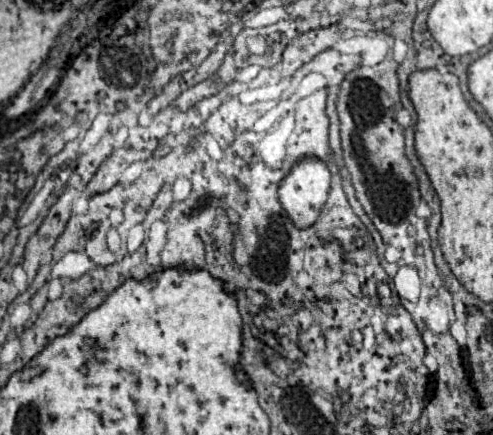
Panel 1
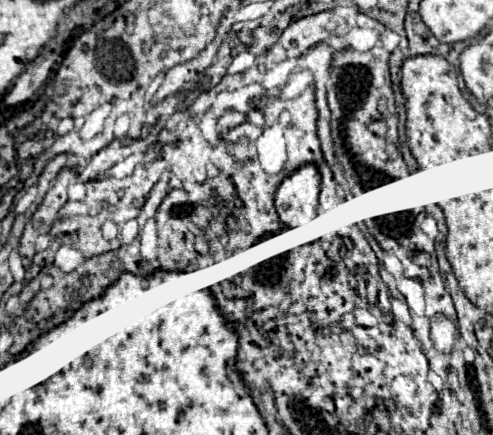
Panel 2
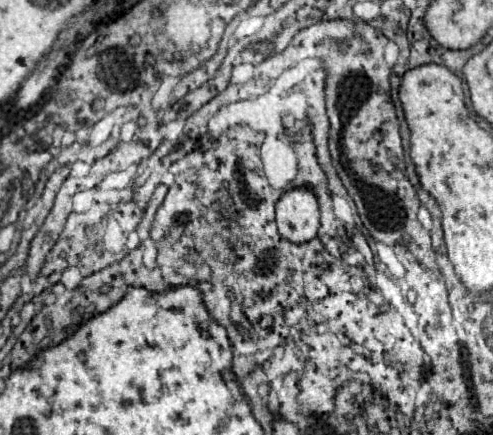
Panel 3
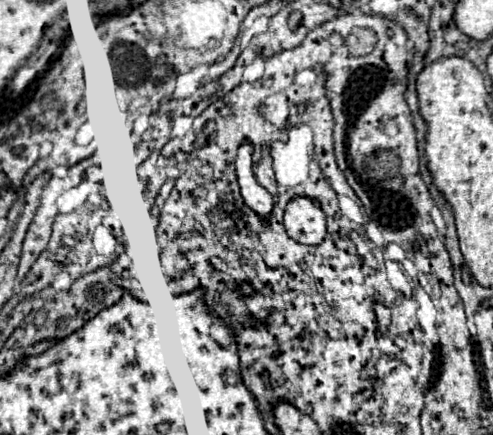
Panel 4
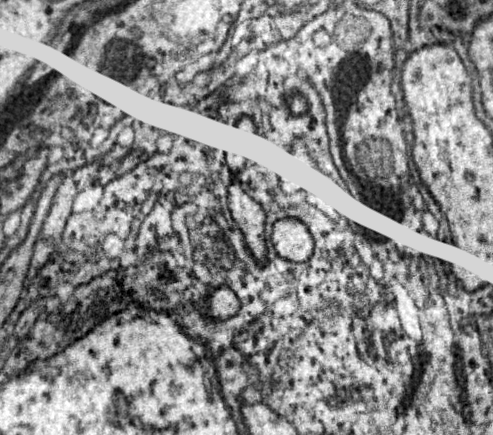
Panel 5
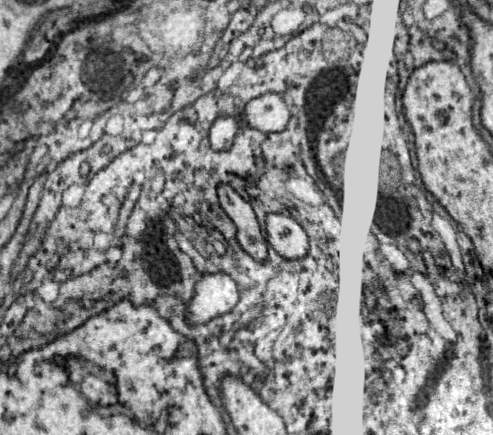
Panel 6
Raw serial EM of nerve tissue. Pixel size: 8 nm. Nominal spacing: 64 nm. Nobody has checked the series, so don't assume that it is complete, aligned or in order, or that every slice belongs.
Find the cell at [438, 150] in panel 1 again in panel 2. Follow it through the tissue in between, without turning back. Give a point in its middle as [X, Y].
[451, 142]

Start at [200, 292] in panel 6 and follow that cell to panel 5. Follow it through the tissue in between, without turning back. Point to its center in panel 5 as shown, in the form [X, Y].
[223, 304]

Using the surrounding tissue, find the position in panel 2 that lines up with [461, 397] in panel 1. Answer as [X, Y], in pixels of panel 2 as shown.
[470, 419]

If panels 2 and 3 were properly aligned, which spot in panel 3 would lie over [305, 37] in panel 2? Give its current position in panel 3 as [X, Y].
[310, 48]

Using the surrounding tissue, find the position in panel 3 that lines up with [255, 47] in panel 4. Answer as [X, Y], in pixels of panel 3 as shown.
[241, 51]

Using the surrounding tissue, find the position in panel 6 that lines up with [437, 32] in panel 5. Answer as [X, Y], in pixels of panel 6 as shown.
[442, 50]

